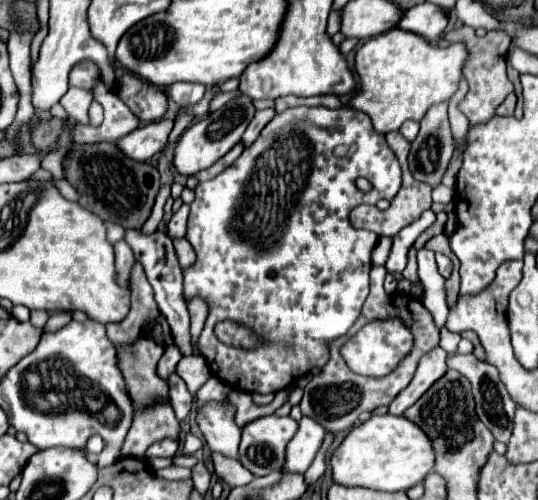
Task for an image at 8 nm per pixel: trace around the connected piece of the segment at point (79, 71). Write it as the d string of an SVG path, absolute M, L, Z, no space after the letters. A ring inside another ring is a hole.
M79 61L75 69L69 73L69 85L71 87L81 87L93 91L95 85L101 81L101 71L93 61Z

